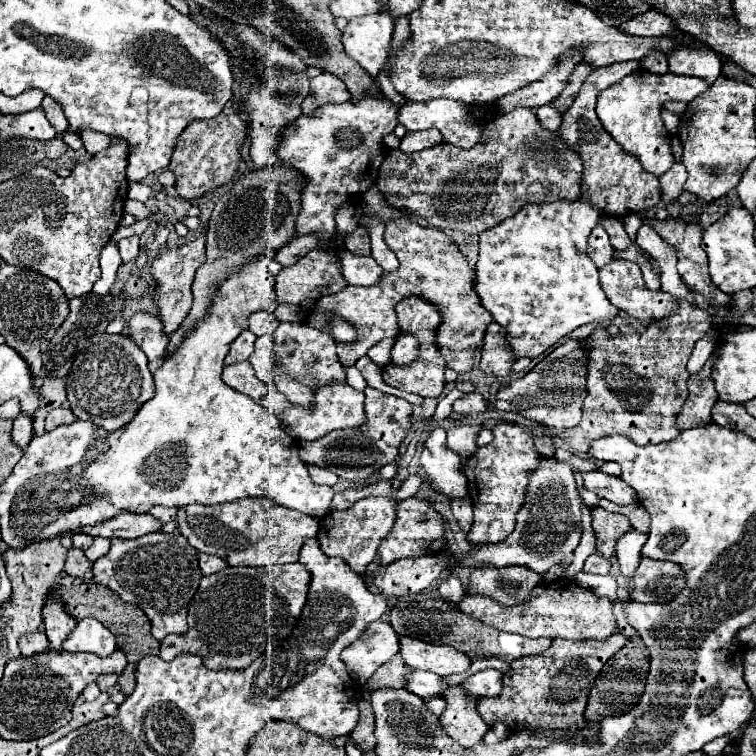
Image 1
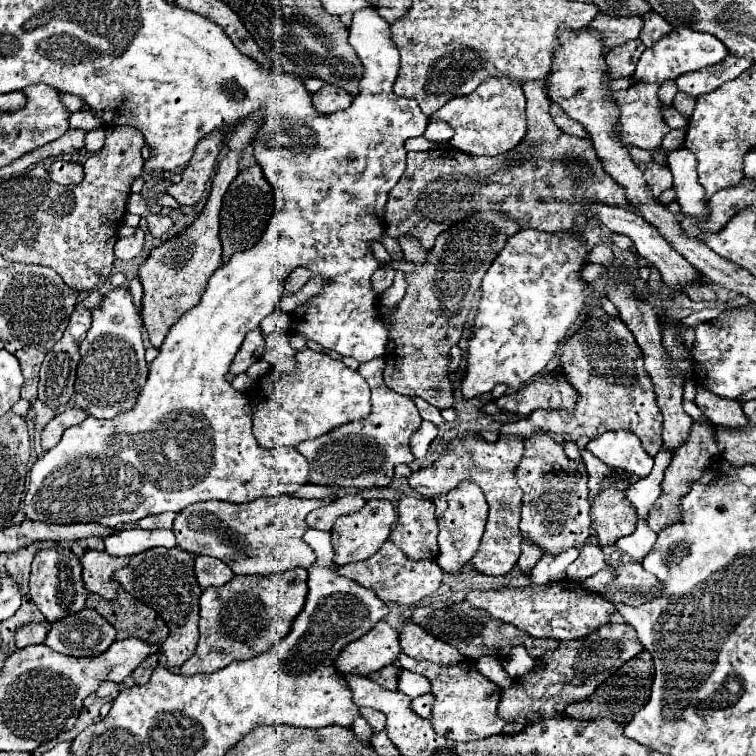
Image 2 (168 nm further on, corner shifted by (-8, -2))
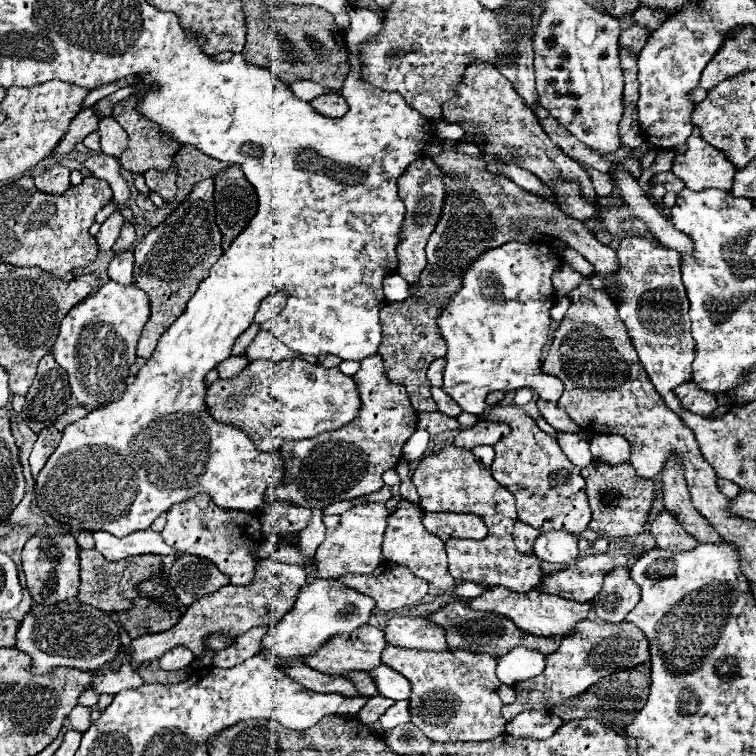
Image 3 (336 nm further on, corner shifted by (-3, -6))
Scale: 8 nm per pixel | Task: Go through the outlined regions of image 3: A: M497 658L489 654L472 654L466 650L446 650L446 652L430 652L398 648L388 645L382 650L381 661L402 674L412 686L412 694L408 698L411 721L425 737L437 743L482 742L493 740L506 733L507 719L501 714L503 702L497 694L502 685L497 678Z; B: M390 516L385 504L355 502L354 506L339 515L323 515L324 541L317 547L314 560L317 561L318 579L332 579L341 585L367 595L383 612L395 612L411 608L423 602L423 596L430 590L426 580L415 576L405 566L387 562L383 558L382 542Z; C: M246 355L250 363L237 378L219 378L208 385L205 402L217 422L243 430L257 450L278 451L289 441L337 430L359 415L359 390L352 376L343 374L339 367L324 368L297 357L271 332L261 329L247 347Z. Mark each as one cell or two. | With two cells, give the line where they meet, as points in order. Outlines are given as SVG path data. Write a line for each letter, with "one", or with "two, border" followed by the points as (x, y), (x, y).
A: one
B: two, border (384, 561), (369, 573), (350, 572), (342, 574), (336, 579)
C: two, border (296, 356), (278, 361), (271, 359), (254, 359), (250, 361)

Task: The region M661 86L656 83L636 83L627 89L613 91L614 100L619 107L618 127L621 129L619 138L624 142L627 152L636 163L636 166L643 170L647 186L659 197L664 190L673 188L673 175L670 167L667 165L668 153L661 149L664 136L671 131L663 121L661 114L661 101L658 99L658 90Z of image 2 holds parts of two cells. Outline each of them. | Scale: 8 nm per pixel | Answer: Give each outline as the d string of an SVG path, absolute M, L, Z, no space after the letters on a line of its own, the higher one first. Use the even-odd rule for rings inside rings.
M636 81L634 85L627 89L613 91L613 97L619 107L618 127L621 129L619 138L622 139L624 145L642 148L653 154L657 162L667 163L668 153L661 149L661 144L665 138L664 136L671 131L671 128L666 125L662 118L661 101L658 99L660 87L656 83Z
M625 145L630 157L636 163L636 166L643 170L644 178L647 186L654 193L654 196L659 197L664 190L673 188L673 175L667 163L657 162L657 159L646 150L630 145Z

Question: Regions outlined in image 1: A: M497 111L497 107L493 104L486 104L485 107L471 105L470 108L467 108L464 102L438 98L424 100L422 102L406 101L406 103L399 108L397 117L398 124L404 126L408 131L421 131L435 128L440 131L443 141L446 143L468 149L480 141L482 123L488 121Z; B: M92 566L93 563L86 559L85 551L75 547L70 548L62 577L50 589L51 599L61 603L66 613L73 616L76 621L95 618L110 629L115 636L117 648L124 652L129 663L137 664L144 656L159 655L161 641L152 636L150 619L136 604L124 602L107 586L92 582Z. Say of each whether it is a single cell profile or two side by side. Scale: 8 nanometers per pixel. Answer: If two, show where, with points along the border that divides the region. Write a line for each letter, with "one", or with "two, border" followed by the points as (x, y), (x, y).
A: one
B: two, border (63, 574), (77, 577), (90, 581)

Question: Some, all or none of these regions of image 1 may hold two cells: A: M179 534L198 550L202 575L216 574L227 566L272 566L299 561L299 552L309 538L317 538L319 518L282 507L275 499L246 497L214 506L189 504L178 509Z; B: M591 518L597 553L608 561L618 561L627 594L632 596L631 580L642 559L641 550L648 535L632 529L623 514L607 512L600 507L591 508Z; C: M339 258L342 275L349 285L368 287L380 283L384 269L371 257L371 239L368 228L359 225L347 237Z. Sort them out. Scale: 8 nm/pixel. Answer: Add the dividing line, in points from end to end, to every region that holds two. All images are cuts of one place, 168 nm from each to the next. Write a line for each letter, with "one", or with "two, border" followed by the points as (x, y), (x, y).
A: two, border (198, 553), (214, 553), (219, 555), (229, 565)
B: two, border (631, 529), (626, 531), (615, 544), (615, 559)
C: two, border (342, 247), (354, 254), (370, 257)

